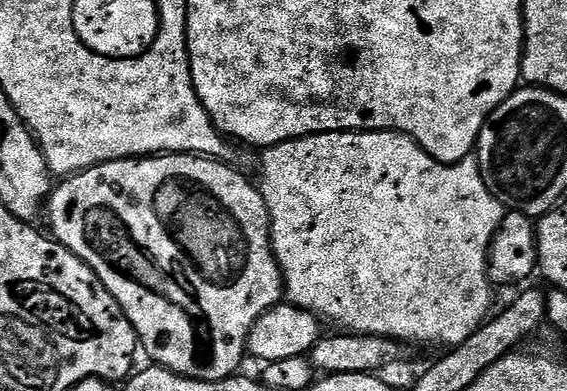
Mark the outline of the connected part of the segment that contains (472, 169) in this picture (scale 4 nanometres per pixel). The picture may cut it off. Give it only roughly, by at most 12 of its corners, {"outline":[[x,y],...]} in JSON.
{"outline":[[396,130],[261,151],[289,305],[459,346],[507,207]]}

